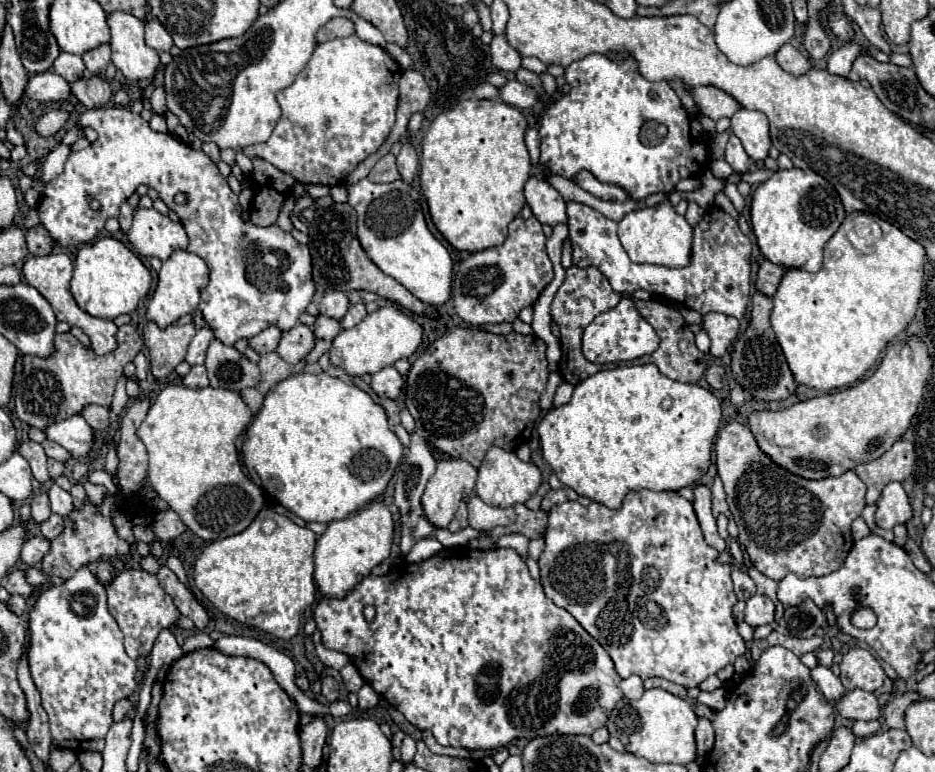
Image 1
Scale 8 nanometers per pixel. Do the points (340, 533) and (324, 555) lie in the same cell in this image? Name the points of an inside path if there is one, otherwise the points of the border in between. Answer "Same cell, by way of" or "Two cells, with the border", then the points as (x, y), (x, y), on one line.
Same cell, by way of (331, 544)

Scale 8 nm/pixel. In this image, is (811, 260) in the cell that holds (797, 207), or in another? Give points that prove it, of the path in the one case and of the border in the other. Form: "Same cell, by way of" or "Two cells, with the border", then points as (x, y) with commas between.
Same cell, by way of (784, 230), (817, 253)

